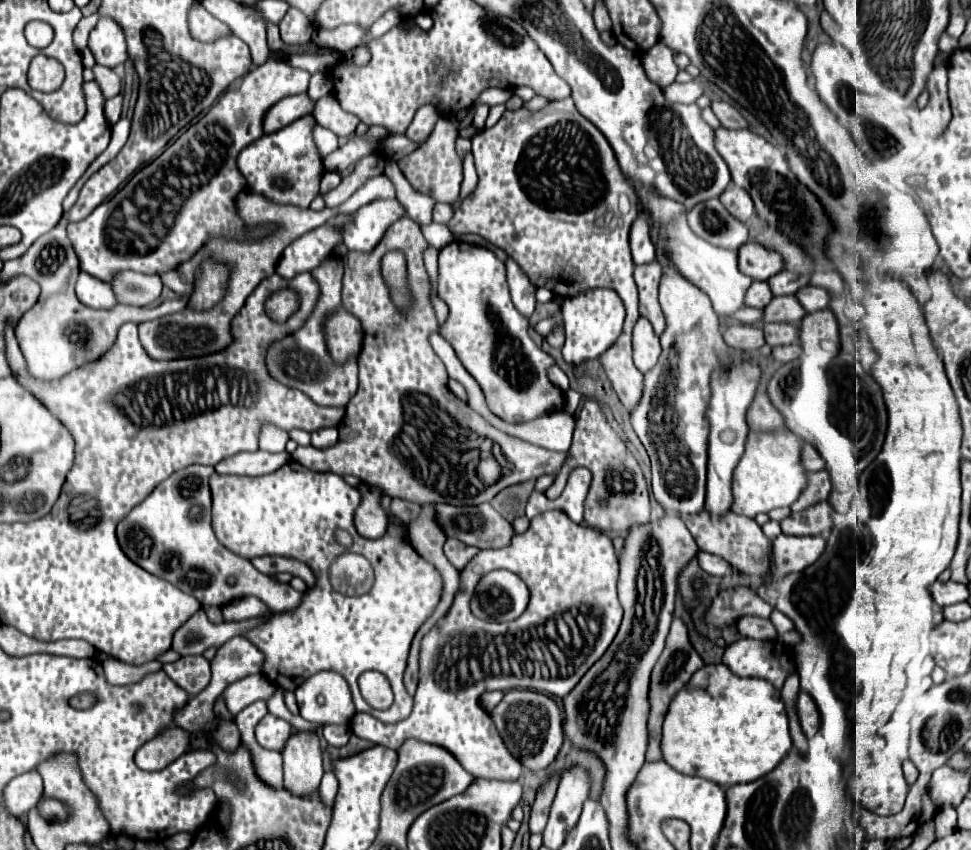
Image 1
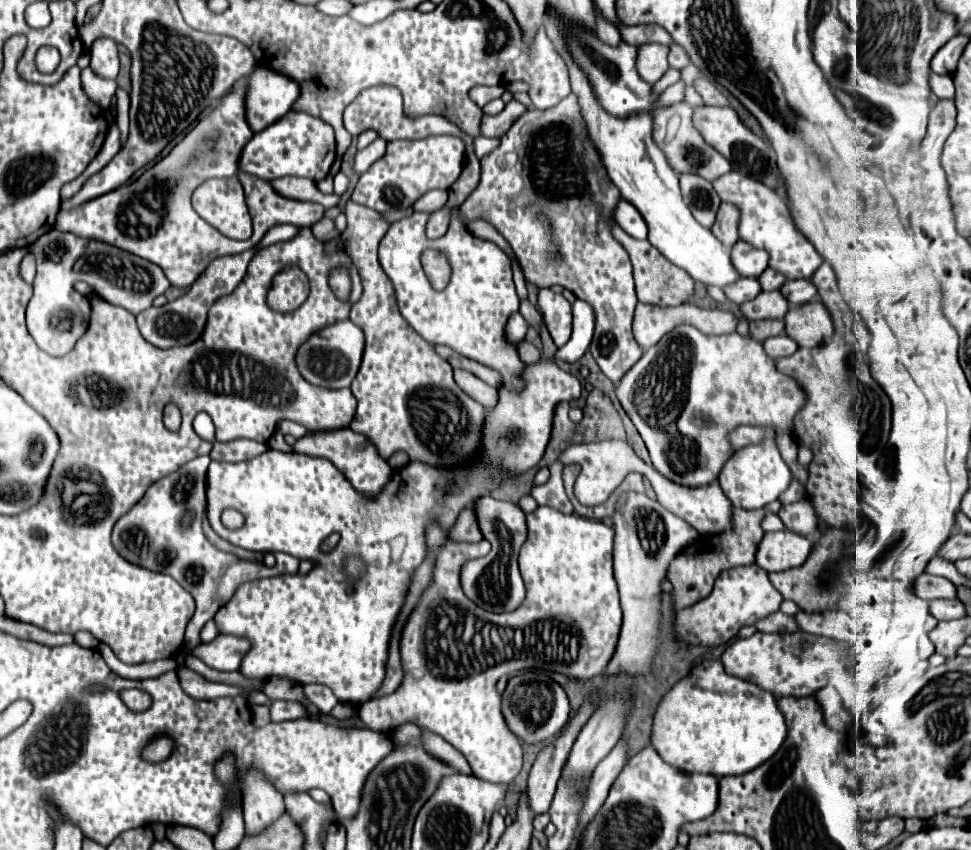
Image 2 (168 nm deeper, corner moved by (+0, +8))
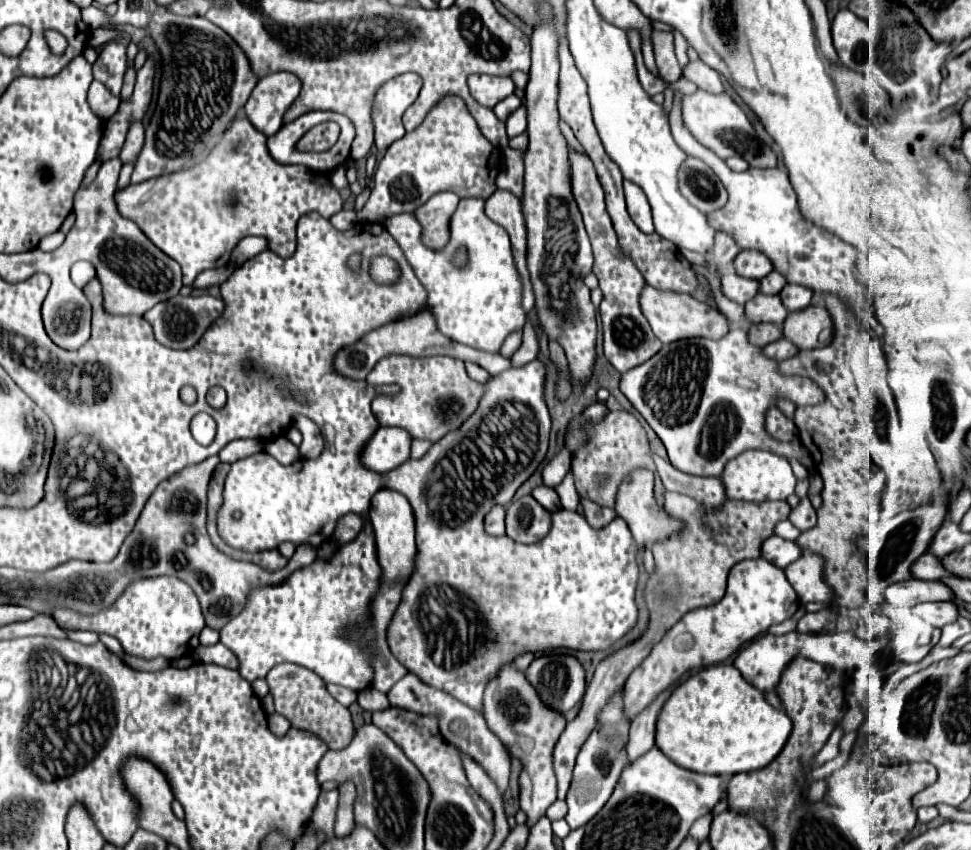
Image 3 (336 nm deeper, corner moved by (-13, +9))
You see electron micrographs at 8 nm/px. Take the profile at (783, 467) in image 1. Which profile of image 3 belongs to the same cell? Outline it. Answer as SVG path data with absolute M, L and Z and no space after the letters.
M745 451L737 455L725 465L721 473L721 481L725 487L727 499L739 499L739 501L751 501L751 503L787 499L789 495L795 493L795 483L797 483L789 461L771 451Z

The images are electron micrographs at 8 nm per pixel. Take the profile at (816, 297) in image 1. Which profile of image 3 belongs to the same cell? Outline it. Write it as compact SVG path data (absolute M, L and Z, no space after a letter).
M785 285L783 291L779 293L779 297L787 311L799 311L801 307L809 307L815 299L813 291L809 291L807 287L801 287L801 285Z

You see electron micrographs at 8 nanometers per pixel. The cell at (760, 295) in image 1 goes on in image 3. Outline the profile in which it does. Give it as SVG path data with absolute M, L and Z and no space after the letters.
M723 273L721 293L739 305L745 305L749 299L753 299L759 293L759 281L739 277L737 273Z

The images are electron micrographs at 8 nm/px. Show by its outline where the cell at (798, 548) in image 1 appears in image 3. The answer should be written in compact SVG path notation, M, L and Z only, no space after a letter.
M773 535L761 545L761 557L765 561L785 569L789 563L793 563L801 557L801 549L797 547L795 541L785 541L785 539Z

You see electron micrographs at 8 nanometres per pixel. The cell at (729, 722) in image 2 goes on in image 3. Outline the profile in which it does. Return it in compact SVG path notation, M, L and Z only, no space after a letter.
M721 663L701 669L673 691L673 695L667 699L659 713L655 745L683 769L723 777L743 771L755 771L769 765L775 759L775 755L779 755L779 751L783 749L789 733L791 719L785 715L785 711L767 705L763 693L751 687L733 665Z

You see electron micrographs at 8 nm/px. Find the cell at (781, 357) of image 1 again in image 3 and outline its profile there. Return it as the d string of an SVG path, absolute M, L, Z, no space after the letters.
M779 339L779 341L771 343L771 345L765 345L761 351L763 351L765 357L783 361L783 359L789 359L791 355L795 355L797 353L797 347L793 343L789 343L787 339Z

